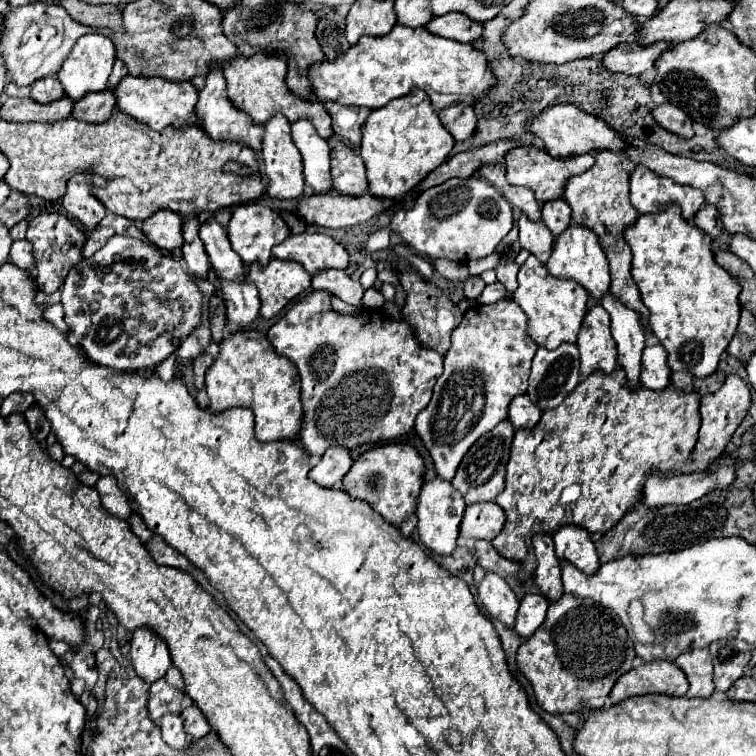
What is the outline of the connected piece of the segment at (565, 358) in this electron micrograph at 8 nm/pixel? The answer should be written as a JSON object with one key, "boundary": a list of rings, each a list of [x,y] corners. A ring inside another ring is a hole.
{"boundary":[[[562,342],[556,350],[540,346],[532,360],[528,396],[540,410],[556,408],[578,386],[578,348]]]}

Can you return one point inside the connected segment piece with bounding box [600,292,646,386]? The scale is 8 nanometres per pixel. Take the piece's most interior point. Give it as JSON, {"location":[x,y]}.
{"location":[627,330]}

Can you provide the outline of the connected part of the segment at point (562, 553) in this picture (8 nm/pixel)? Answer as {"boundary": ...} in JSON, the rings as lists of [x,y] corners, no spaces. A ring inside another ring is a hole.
{"boundary":[[[562,526],[554,534],[556,544],[556,556],[562,560],[572,562],[576,568],[580,568],[586,574],[594,574],[600,566],[600,560],[596,556],[596,548],[592,542],[592,536],[586,534],[580,526]]]}

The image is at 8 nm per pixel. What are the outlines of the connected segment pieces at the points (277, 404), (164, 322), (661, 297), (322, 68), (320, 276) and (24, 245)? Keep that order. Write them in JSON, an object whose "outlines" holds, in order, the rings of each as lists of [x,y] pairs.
{"outlines":[[[[238,330],[220,342],[218,358],[206,374],[206,392],[212,412],[222,412],[230,406],[250,408],[260,442],[292,438],[300,430],[302,404],[298,370],[288,358],[278,356],[268,338],[258,330]]],[[[112,236],[104,248],[92,258],[84,258],[76,264],[62,286],[64,320],[72,330],[76,342],[86,350],[86,356],[102,366],[114,370],[134,370],[142,372],[146,366],[154,366],[170,356],[182,340],[200,322],[200,302],[202,294],[194,284],[194,278],[184,270],[184,266],[172,256],[164,254],[156,246],[148,246],[142,240]]],[[[666,206],[658,214],[638,216],[638,220],[624,230],[624,240],[634,254],[632,278],[640,288],[644,306],[650,310],[648,326],[668,352],[668,368],[672,372],[690,372],[696,378],[710,376],[718,366],[720,354],[726,350],[730,338],[734,336],[740,318],[740,284],[736,278],[724,272],[722,266],[716,264],[712,238],[708,238],[708,234],[704,234],[698,226],[684,220],[678,206]]],[[[460,12],[434,16],[426,28],[408,28],[396,24],[386,36],[360,38],[360,42],[350,46],[348,52],[338,54],[336,60],[312,64],[308,70],[312,94],[322,102],[366,106],[374,110],[386,106],[394,98],[406,96],[412,88],[420,88],[430,96],[436,112],[458,102],[474,104],[476,98],[482,98],[484,90],[494,84],[494,76],[486,64],[486,56],[472,44],[460,42],[472,42],[480,34],[482,24],[466,18]]],[[[334,268],[312,274],[312,290],[322,290],[322,288],[352,306],[360,306],[364,294],[360,282],[352,282],[344,270],[334,270]]],[[[14,240],[10,248],[10,262],[20,268],[26,268],[34,276],[34,258],[32,258],[32,244],[26,240]]]]}

